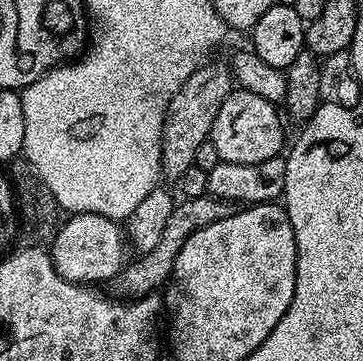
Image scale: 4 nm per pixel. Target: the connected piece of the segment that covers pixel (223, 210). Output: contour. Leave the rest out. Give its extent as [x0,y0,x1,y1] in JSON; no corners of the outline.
[110,196,241,298]

